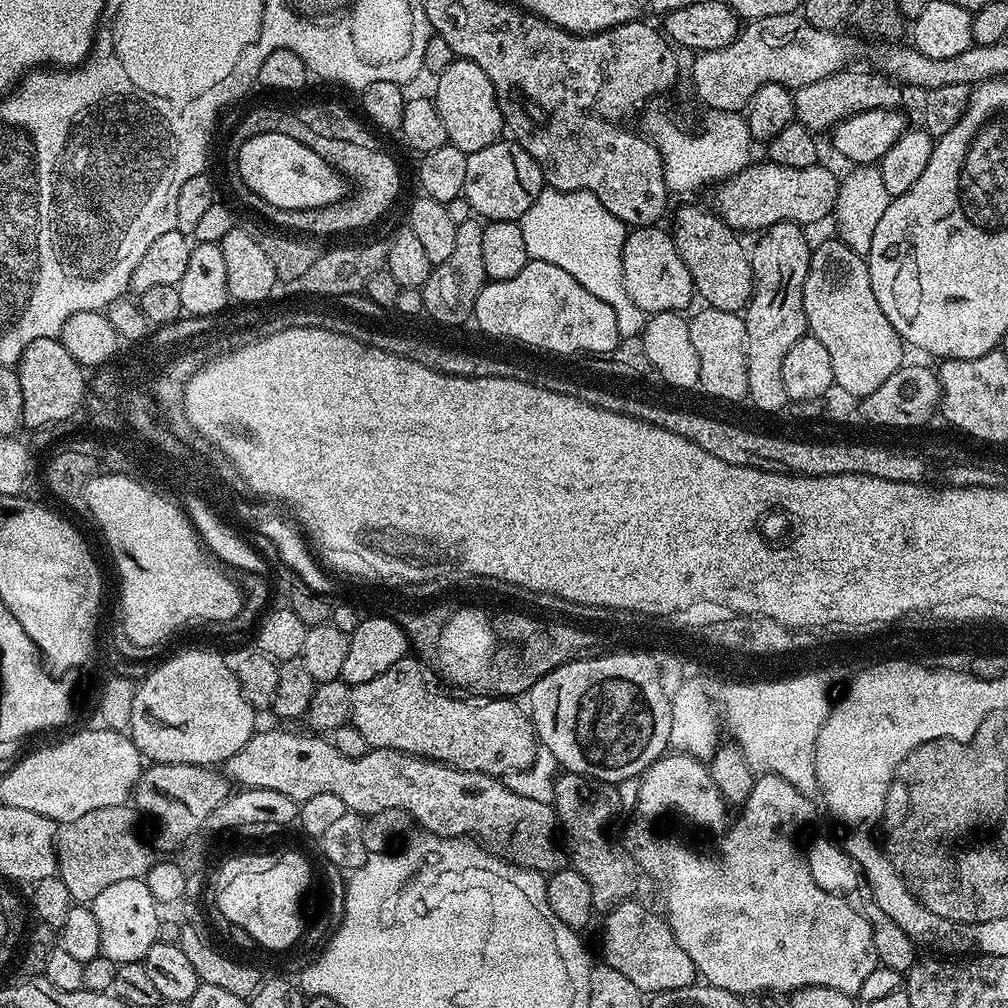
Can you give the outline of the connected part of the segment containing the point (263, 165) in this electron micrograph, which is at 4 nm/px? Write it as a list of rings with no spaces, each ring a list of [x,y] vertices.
[[[274,132],[258,134],[236,149],[241,184],[245,184],[257,195],[259,201],[272,203],[274,208],[325,208],[327,204],[338,204],[345,199],[346,180],[322,158],[310,150],[300,148],[296,140],[284,140]]]

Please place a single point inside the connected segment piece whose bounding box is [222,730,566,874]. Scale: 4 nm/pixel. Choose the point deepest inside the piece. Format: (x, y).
(451, 802)

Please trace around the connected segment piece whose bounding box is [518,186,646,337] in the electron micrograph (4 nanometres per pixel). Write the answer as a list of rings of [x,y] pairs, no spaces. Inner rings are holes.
[[[545,186],[538,194],[538,198],[534,198],[534,206],[526,210],[526,214],[520,217],[518,223],[531,259],[550,262],[550,266],[559,266],[561,270],[566,270],[566,274],[570,274],[570,278],[582,282],[582,286],[586,286],[586,290],[590,290],[594,298],[602,298],[602,302],[606,302],[606,306],[614,310],[614,318],[618,318],[621,337],[638,336],[643,333],[646,314],[641,308],[634,306],[634,298],[626,294],[626,282],[622,278],[622,250],[629,229],[621,220],[614,218],[614,214],[610,214],[610,210],[602,206],[602,202],[598,202],[594,194],[582,190],[563,192]]]

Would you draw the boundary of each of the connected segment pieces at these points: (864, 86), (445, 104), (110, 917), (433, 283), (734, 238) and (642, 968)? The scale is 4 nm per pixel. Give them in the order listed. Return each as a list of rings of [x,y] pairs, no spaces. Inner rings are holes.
[[[845,70],[835,72],[826,78],[818,78],[818,82],[810,82],[806,86],[795,89],[794,106],[796,120],[806,126],[814,134],[827,133],[836,127],[838,122],[850,118],[854,114],[862,114],[866,110],[900,110],[905,106],[905,89],[894,80],[883,74],[875,76],[872,72],[852,72]]]
[[[453,59],[446,70],[435,77],[436,109],[442,114],[442,122],[446,125],[448,143],[458,146],[463,152],[482,150],[482,146],[490,146],[501,139],[505,131],[504,116],[500,112],[500,104],[494,94],[494,86],[490,78],[486,78],[482,66],[474,66],[469,60]]]
[[[126,878],[126,882],[114,882],[114,886],[106,886],[106,890],[102,890],[102,894],[98,894],[98,898],[92,900],[90,907],[94,910],[94,918],[98,918],[100,937],[102,937],[100,955],[110,958],[115,964],[139,964],[146,958],[150,946],[157,944],[162,913],[154,894],[150,894],[147,879]]]
[[[473,218],[456,226],[454,251],[446,262],[435,265],[423,286],[424,312],[440,324],[460,324],[476,310],[476,299],[484,289],[486,277],[482,264],[482,234],[485,225]]]
[[[688,204],[676,212],[672,220],[670,235],[676,244],[682,262],[686,262],[686,270],[690,270],[692,286],[697,297],[704,299],[703,303],[709,308],[740,312],[747,309],[748,301],[752,299],[752,261],[749,249],[744,248],[741,237],[735,228],[730,227],[725,220],[716,215],[715,211],[699,208],[696,204]]]
[[[629,898],[607,913],[603,920],[604,933],[600,936],[603,963],[626,974],[640,992],[655,994],[697,983],[698,973],[694,962],[690,962],[690,954],[678,946],[663,915],[656,913],[655,916],[646,905],[639,904],[636,898]]]

